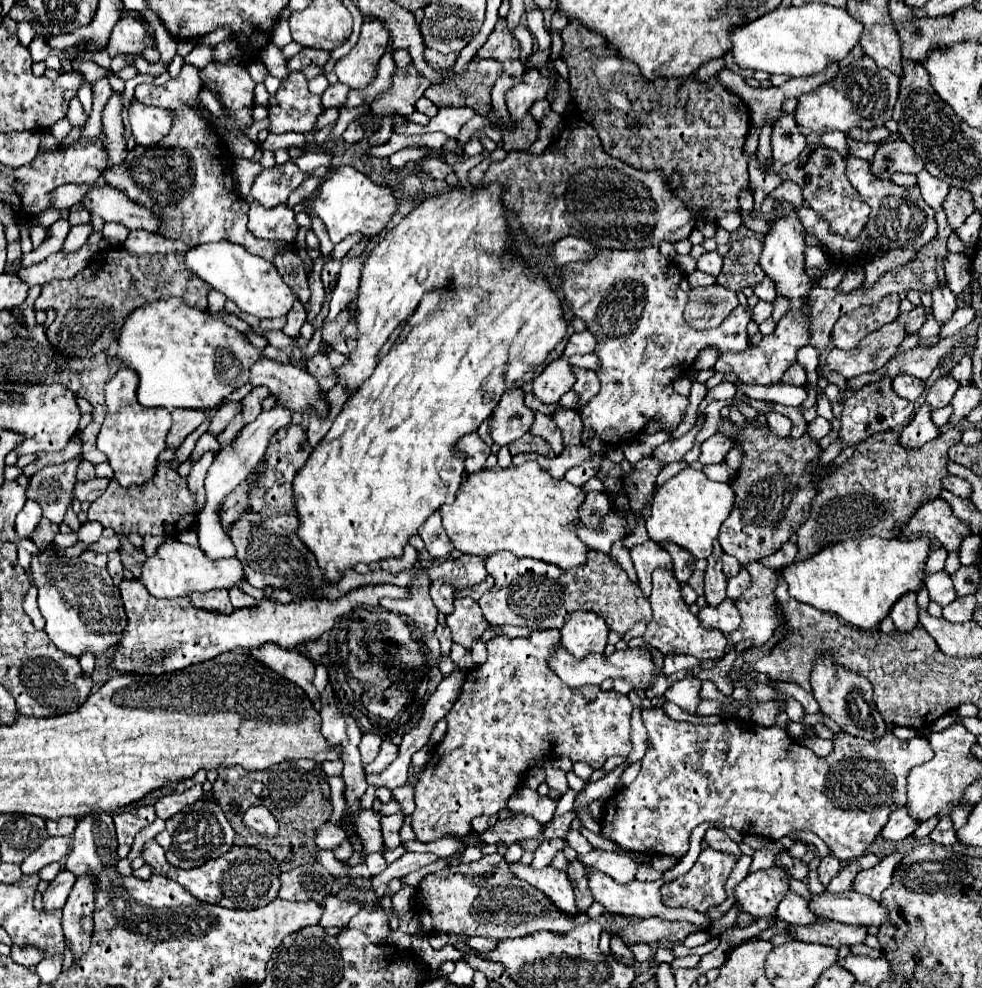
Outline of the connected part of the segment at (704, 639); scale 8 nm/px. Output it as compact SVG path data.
M657 569L653 573L653 593L649 597L653 619L647 625L647 631L643 639L651 643L655 649L659 649L663 655L693 655L699 661L709 659L721 659L725 655L725 635L719 631L705 631L699 625L699 619L689 611L681 597L681 587L673 573L667 573L665 569Z

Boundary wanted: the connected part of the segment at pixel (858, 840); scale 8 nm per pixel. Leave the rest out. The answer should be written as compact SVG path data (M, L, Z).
M653 707L653 709L643 709L641 711L641 719L643 719L643 725L648 734L648 741L651 743L651 747L646 751L643 761L641 761L641 771L637 775L637 779L633 781L633 785L629 785L627 789L621 789L615 797L613 797L613 805L607 805L607 819L603 821L601 825L601 835L619 843L621 847L625 849L631 849L631 851L639 851L643 855L673 855L673 857L683 857L689 849L689 837L691 837L691 831L699 825L699 823L705 823L705 821L713 821L713 823L721 823L721 827L733 827L741 833L751 833L751 835L761 835L761 837L767 837L771 841L779 841L795 831L811 831L815 833L817 837L821 837L827 847L831 849L831 853L839 859L839 861L853 861L855 857L861 857L867 847L875 841L875 837L881 833L883 825L887 823L887 817L889 813L893 813L895 809L903 807L905 805L905 787L907 787L907 773L915 767L915 765L921 765L925 761L929 761L933 757L933 751L931 751L931 745L925 737L915 737L911 741L901 741L897 739L891 731L887 731L881 741L875 741L875 743L867 743L865 739L857 739L849 733L841 733L835 737L835 743L833 743L833 751L827 755L827 757L817 757L811 749L799 745L797 741L791 741L791 737L779 729L779 727L763 727L763 725L757 725L753 721L745 721L745 719L739 719L739 717L727 717L727 721L723 721L721 725L691 725L691 723L685 723L685 721L675 721L671 717L665 715L665 711L661 707Z

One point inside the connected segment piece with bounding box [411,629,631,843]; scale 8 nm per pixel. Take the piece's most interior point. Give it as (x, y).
(513, 705)

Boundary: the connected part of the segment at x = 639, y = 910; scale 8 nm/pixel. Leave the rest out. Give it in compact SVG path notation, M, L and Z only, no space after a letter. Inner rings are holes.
M587 867L587 885L591 885L591 893L593 893L593 899L597 903L601 903L609 913L619 913L619 915L635 915L635 917L661 917L661 919L685 919L689 923L695 923L695 925L703 925L707 923L707 915L701 915L693 909L671 909L667 905L663 905L661 901L661 893L659 893L659 887L663 885L663 879L655 881L655 883L641 883L641 881L631 881L629 885L619 885L615 883L609 875L601 873L599 869L595 867Z

